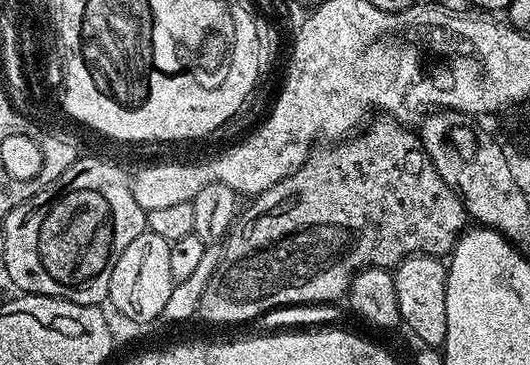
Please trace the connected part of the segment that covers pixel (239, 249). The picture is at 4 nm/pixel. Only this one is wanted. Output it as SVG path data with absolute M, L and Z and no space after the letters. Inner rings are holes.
M381 119L369 129L366 137L361 137L358 141L353 141L350 145L341 145L338 149L333 149L330 153L321 153L310 156L305 164L295 170L291 175L287 175L279 183L275 183L269 189L264 189L262 193L256 194L253 201L245 210L240 210L239 216L233 222L233 228L229 230L223 241L221 251L221 261L215 267L211 275L211 283L207 283L207 291L203 291L201 308L199 310L200 320L210 321L213 325L233 325L236 321L249 321L260 318L271 309L277 309L285 305L316 305L318 303L336 302L336 297L344 298L347 293L349 278L358 269L366 267L376 267L379 269L392 270L401 264L406 257L414 255L424 255L427 257L444 258L452 254L453 247L457 243L457 238L461 236L467 225L467 214L465 203L458 197L457 193L443 179L439 179L439 171L431 163L431 159L421 148L418 138L413 137L397 122L397 119Z

